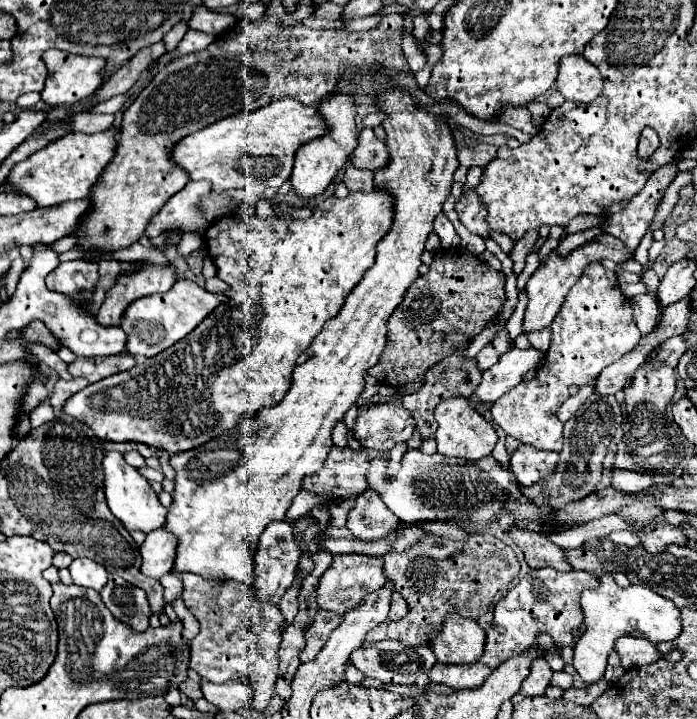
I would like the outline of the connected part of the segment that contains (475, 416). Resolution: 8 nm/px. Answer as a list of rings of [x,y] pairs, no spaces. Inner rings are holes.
[[[448,397],[446,401],[442,401],[436,411],[434,417],[438,421],[438,431],[436,431],[436,443],[438,443],[438,453],[446,455],[446,457],[464,457],[464,459],[482,459],[486,455],[492,453],[494,445],[498,443],[498,435],[496,429],[492,427],[490,421],[486,421],[472,405],[466,397]]]

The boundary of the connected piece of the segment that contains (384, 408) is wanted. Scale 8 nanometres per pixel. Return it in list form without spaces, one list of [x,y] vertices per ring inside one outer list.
[[[394,395],[394,401],[382,405],[370,405],[360,409],[356,417],[354,437],[366,449],[380,453],[390,451],[396,443],[408,441],[414,431],[414,419],[402,405],[402,395]]]

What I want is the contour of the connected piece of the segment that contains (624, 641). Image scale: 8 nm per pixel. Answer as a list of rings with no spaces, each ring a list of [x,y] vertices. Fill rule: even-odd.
[[[624,635],[616,641],[616,653],[622,659],[622,667],[624,669],[632,669],[632,667],[642,667],[648,663],[654,663],[660,653],[656,651],[654,643],[648,643],[642,637],[632,637],[632,635]]]

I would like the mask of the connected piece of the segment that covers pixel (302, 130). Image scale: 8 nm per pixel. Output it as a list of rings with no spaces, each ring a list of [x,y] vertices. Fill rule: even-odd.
[[[284,97],[250,113],[224,117],[180,139],[172,147],[170,159],[188,173],[190,181],[210,181],[214,193],[244,187],[252,193],[252,183],[256,183],[256,195],[262,195],[264,187],[278,189],[290,177],[298,147],[322,133],[326,133],[326,125],[314,105],[302,105],[298,99]]]

